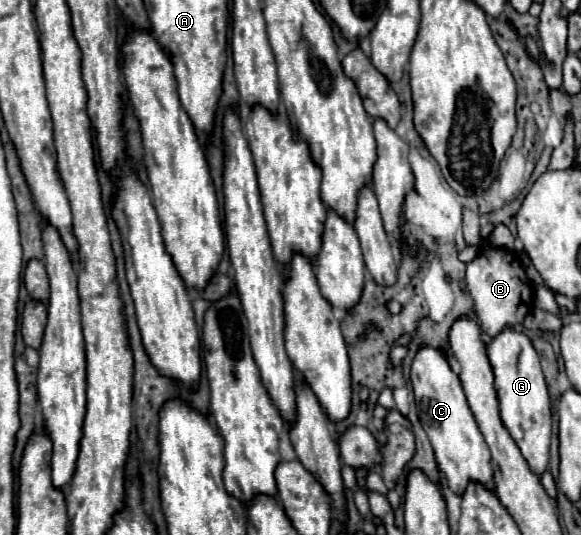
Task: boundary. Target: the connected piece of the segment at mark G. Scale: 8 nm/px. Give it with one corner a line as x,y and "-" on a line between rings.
513,329
501,331
487,347
487,357
495,375
495,391
499,399
499,417
521,449
525,461
535,475
543,475
549,465
549,439
551,439
551,403
543,379
539,355
529,337

